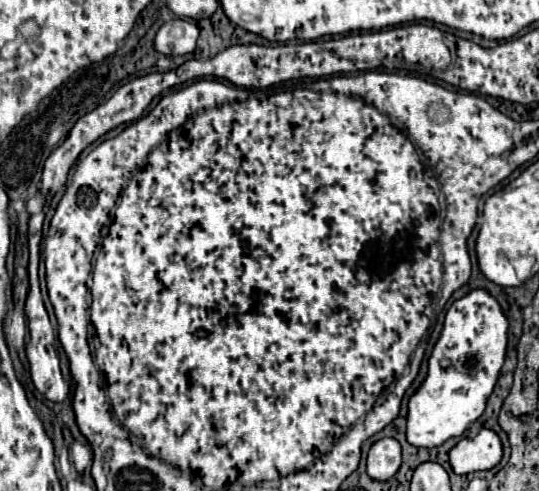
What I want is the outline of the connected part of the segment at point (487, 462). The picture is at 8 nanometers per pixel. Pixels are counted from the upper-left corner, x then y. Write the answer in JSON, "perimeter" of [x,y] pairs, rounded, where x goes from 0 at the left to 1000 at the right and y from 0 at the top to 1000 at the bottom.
{"perimeter":[[[892,872],[878,892],[855,892],[833,921],[837,949],[848,965],[907,957],[929,941],[933,908],[911,872]]]}

